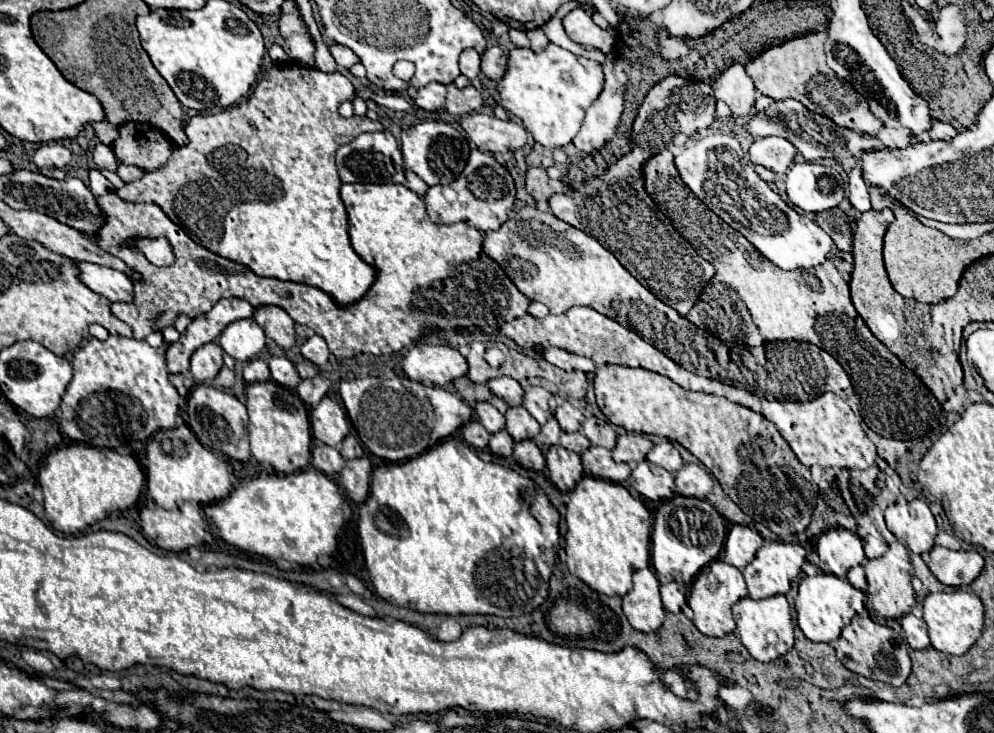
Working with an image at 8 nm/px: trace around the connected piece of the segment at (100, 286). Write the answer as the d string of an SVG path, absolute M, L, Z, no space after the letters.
M77 262L81 268L81 280L97 294L105 296L107 300L131 300L131 280L111 268L91 264L91 262Z

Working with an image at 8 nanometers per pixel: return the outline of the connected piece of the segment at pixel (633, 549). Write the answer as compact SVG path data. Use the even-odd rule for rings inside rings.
M583 476L569 496L565 520L565 552L569 572L605 596L625 596L631 592L633 572L649 566L653 518L643 502L633 498L617 482Z

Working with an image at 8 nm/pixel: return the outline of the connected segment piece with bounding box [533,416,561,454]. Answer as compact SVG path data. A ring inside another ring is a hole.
M551 416L551 420L541 428L539 436L535 436L535 444L539 446L539 450L545 454L551 446L557 446L559 444L559 434L561 434L561 428L557 424L557 420Z

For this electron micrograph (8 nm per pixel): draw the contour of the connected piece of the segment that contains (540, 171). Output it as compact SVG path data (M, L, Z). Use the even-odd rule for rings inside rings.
M529 168L527 170L527 192L537 200L549 200L551 194L567 192L567 184L561 180L551 180L545 172L545 168Z

